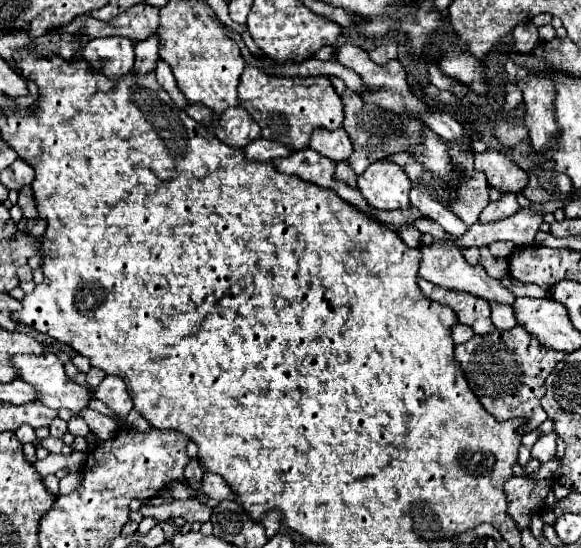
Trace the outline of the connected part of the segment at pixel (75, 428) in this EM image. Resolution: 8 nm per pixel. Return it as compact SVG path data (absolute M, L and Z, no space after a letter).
M72 415L72 419L68 421L68 431L70 431L72 435L82 435L82 437L86 437L86 435L90 433L86 421L84 421L80 415Z

